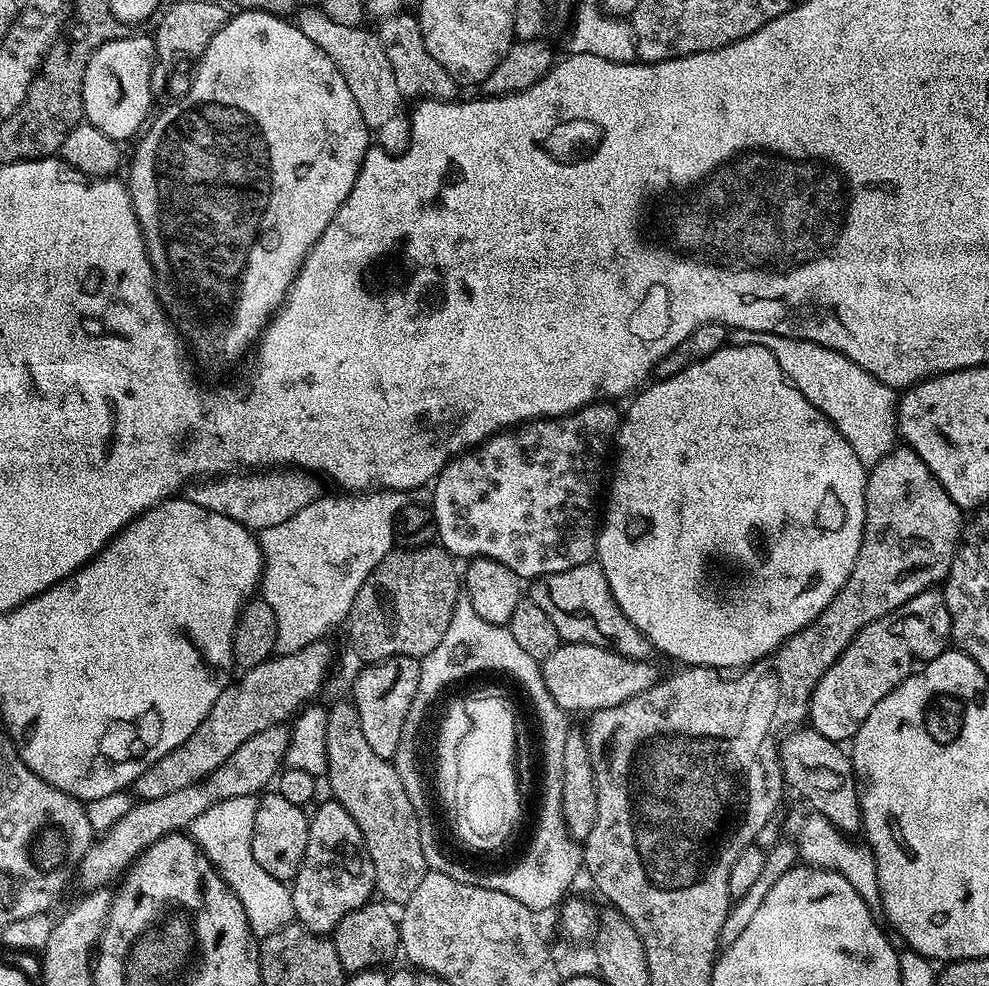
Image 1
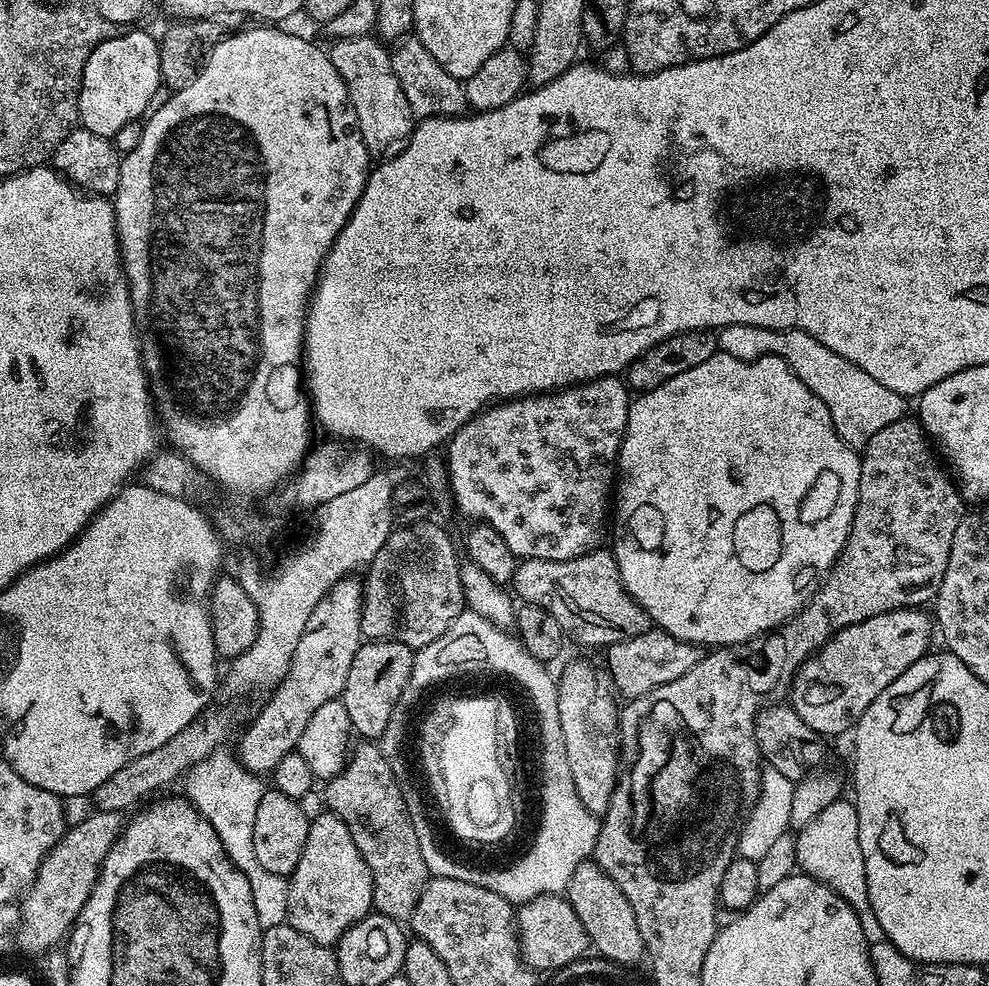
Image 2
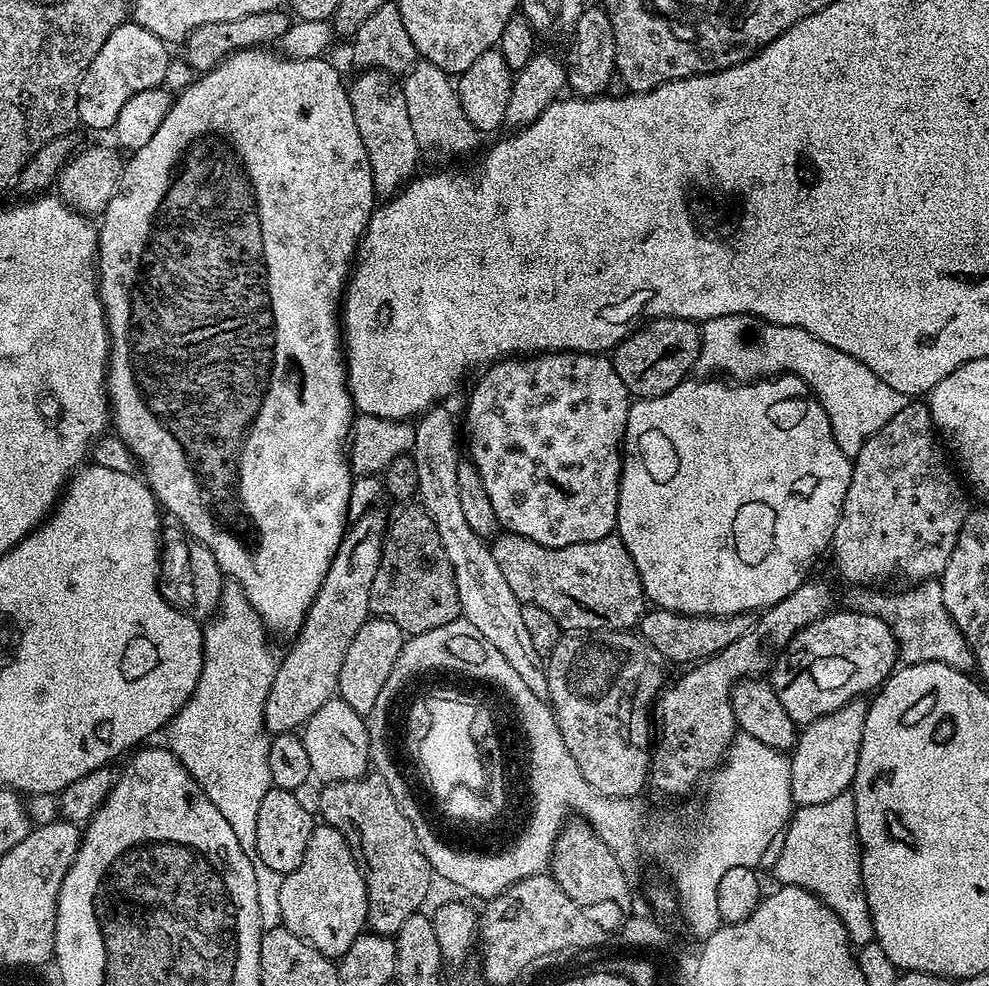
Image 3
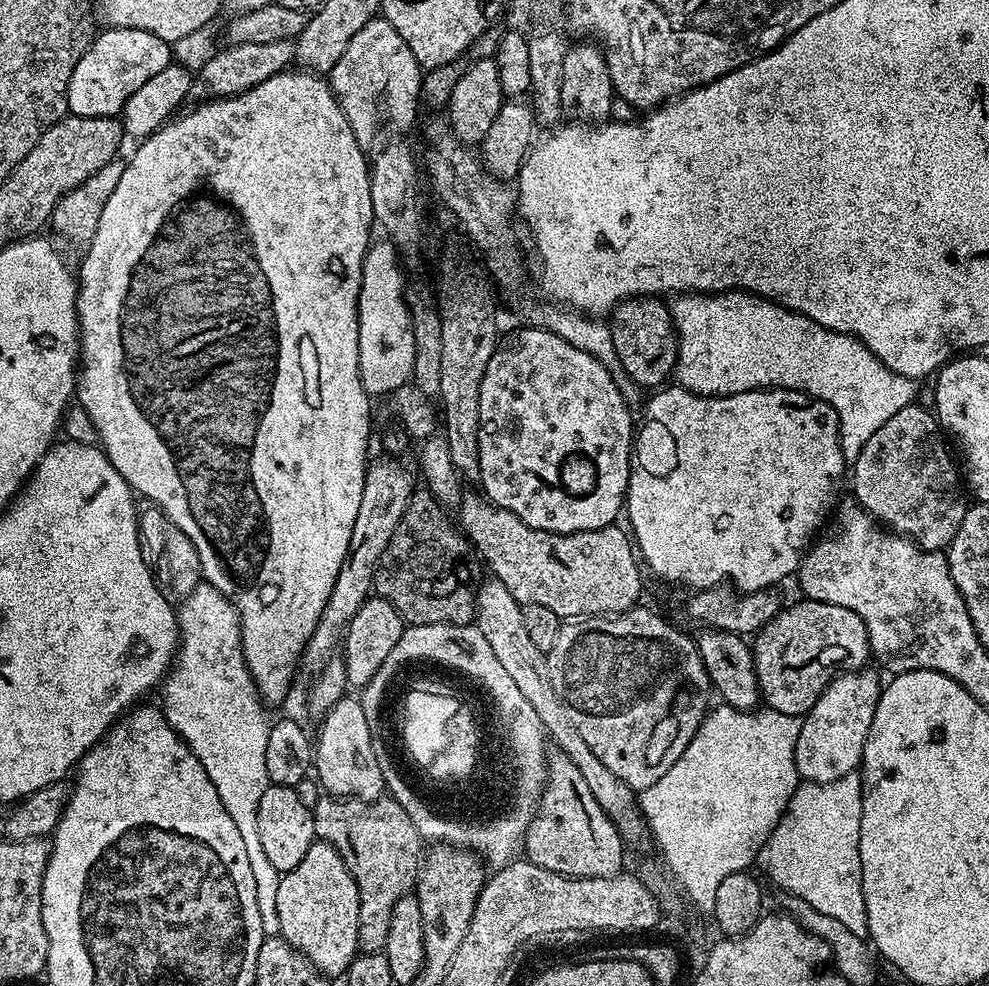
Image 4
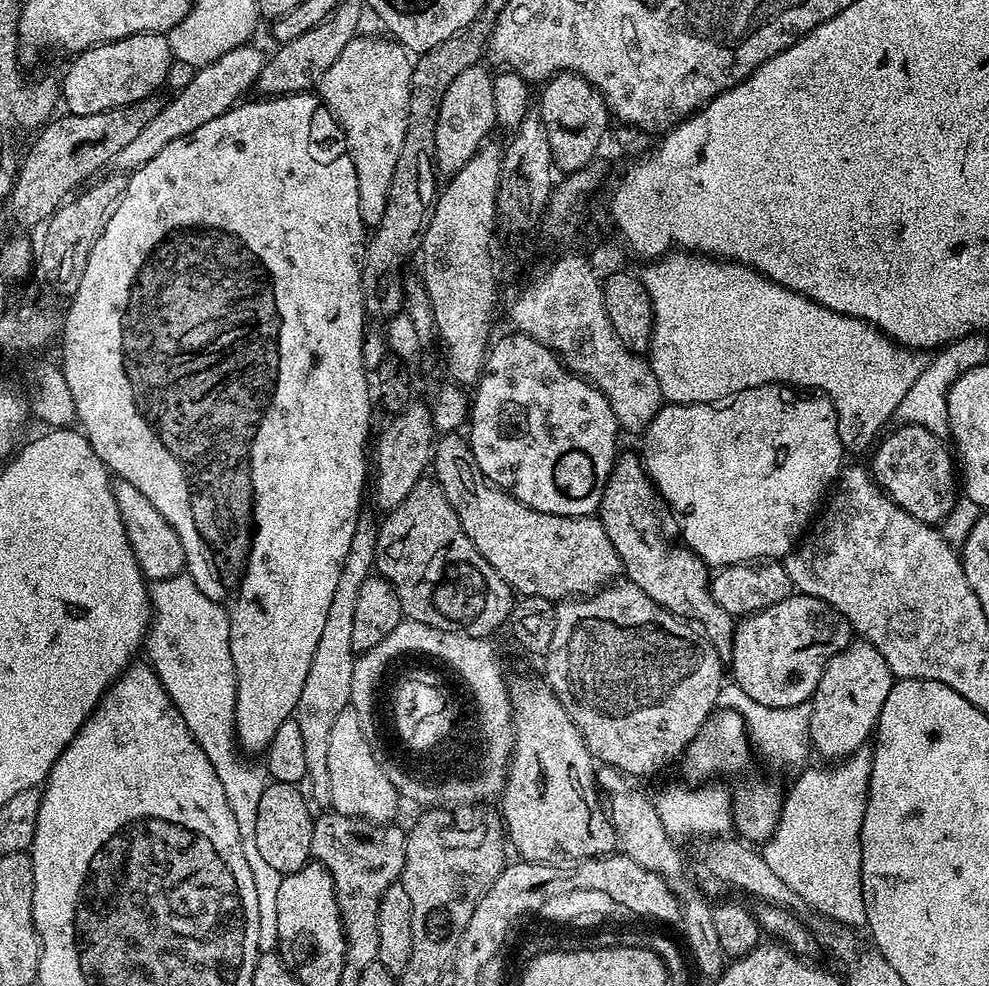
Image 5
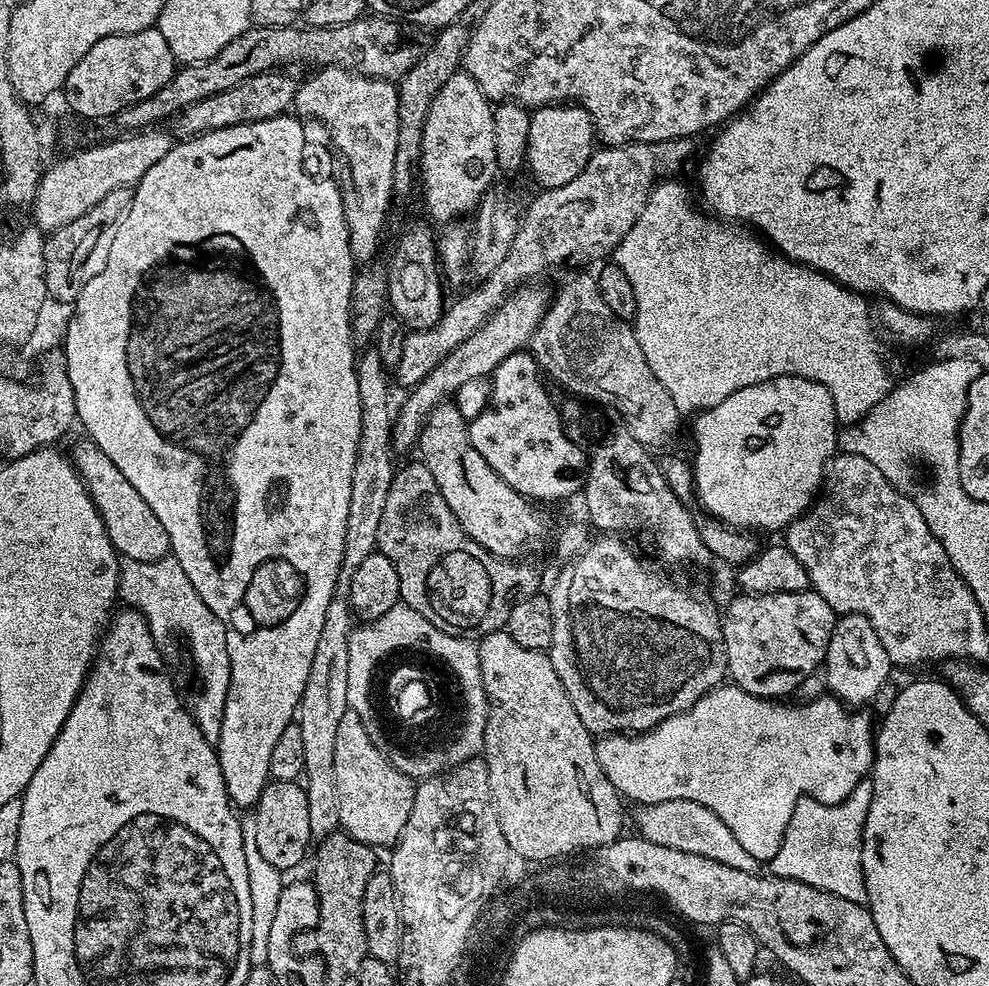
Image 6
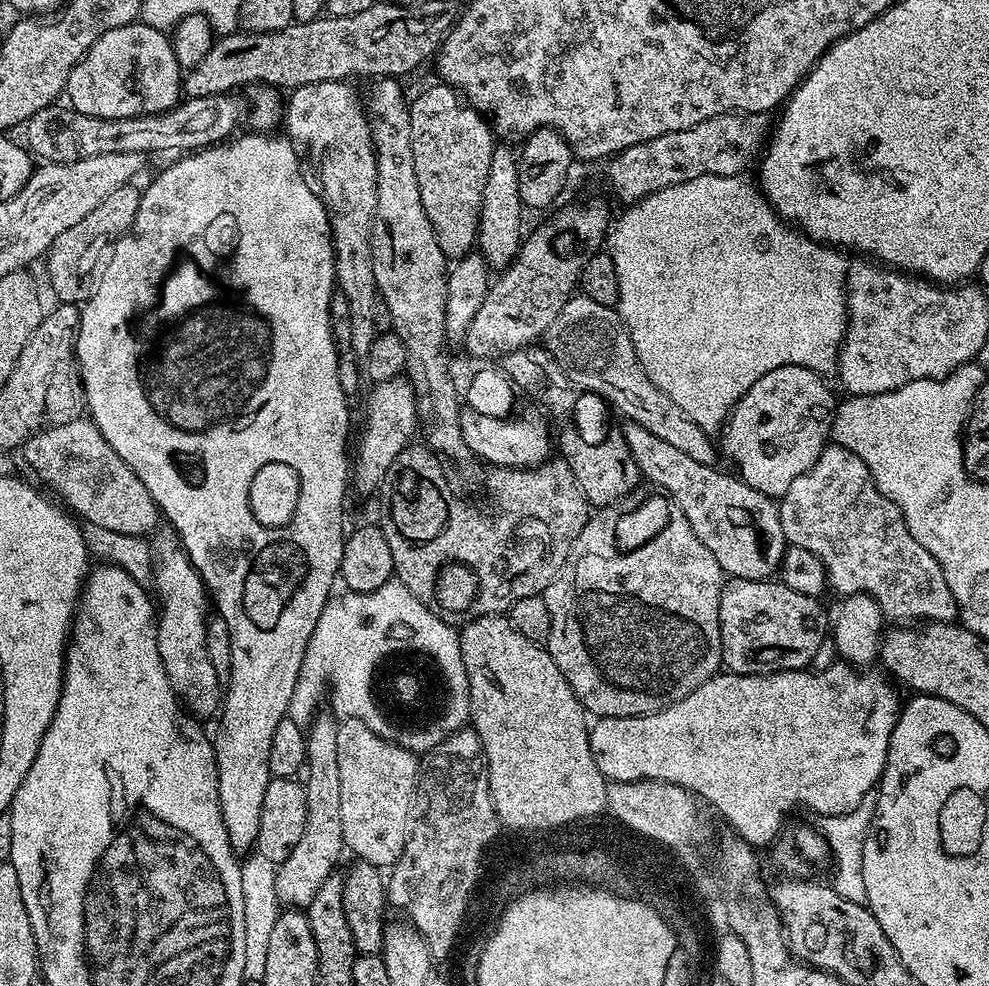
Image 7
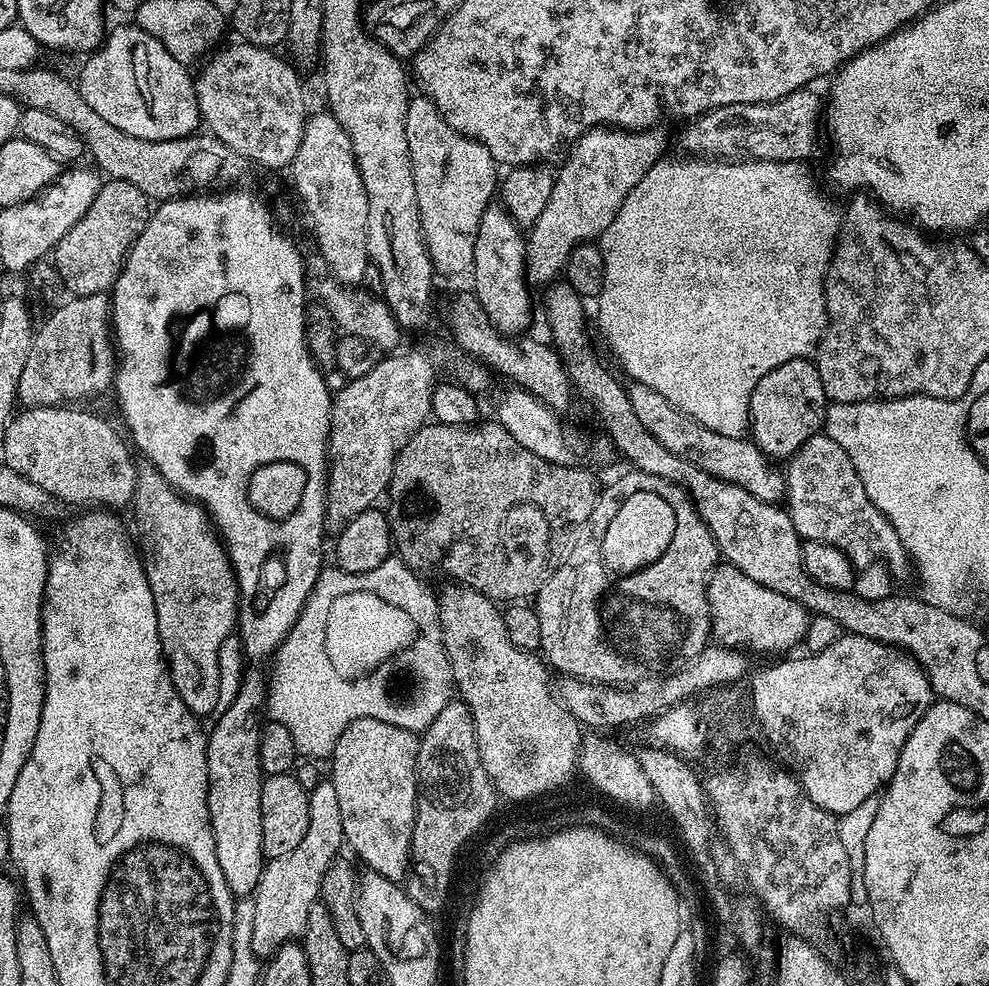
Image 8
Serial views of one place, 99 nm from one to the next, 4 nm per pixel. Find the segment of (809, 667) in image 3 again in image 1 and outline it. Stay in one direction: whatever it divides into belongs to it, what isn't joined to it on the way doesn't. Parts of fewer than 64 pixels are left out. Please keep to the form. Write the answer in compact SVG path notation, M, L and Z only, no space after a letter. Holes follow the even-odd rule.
M940 590L919 592L914 598L910 598L910 602L898 606L898 610L878 618L878 622L870 622L853 638L850 646L846 646L834 666L830 666L826 674L822 674L818 686L814 686L808 703L810 727L822 734L822 738L837 742L851 741L858 734L862 722L866 722L870 710L874 710L874 706L878 706L878 702L882 702L886 694L893 692L907 676L917 671L921 662L932 660L945 651L949 647L951 635L952 619L946 610L944 593Z

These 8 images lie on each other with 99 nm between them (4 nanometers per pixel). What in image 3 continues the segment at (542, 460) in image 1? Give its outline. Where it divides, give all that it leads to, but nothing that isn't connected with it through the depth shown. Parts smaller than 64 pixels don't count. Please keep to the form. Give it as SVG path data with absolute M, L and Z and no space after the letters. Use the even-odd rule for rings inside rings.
M545 352L543 354L528 354L523 358L501 358L491 366L483 369L480 381L472 388L472 397L468 400L468 448L472 465L482 476L482 486L486 486L486 494L490 497L490 502L494 506L494 514L498 514L498 522L504 532L513 532L515 536L530 538L530 542L538 542L538 546L547 548L561 548L562 546L574 546L582 542L594 542L598 538L606 538L616 532L616 515L618 514L618 494L620 493L620 469L622 467L622 445L624 443L624 431L628 421L628 409L630 407L630 397L622 378L614 370L611 359L604 354L593 354L590 352Z

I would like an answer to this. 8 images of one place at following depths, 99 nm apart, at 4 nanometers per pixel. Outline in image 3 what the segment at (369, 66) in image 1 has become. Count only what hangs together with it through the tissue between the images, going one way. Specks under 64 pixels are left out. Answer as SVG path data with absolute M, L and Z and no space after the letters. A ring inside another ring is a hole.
M369 68L359 74L353 84L351 81L347 85L354 122L358 122L358 134L362 134L362 146L366 146L370 158L370 174L377 197L391 198L417 175L416 163L422 159L422 153L410 126L401 81L382 68Z

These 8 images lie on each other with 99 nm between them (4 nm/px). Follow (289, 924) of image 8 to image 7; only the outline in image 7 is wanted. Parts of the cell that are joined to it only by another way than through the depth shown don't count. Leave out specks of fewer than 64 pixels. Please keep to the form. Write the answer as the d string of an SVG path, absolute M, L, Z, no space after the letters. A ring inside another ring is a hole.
M317 715L306 728L306 777L303 781L306 790L306 830L302 830L302 839L298 846L290 850L290 858L286 858L276 869L276 894L281 905L292 910L307 909L309 902L318 894L318 886L333 875L336 859L345 855L344 839L342 838L342 785L338 782L338 720L335 715Z

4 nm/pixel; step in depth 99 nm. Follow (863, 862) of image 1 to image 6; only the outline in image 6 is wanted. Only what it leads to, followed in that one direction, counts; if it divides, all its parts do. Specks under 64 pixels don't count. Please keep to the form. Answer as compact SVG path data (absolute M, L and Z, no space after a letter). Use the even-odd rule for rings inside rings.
M865 778L840 804L823 804L809 796L801 798L790 814L782 846L770 861L771 875L814 886L838 898L846 898L846 902L867 905L862 838L871 797L872 781Z

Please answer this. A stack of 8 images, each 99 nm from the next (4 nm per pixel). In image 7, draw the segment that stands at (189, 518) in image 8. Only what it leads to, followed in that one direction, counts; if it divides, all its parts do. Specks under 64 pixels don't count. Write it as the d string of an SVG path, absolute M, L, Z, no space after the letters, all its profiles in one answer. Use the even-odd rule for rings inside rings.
M157 535L151 541L152 580L156 584L155 595L158 597L158 654L170 678L181 708L201 722L215 717L222 703L222 681L214 670L214 662L208 657L208 621L210 619L210 597L202 578L194 570L190 558L180 546L175 535Z

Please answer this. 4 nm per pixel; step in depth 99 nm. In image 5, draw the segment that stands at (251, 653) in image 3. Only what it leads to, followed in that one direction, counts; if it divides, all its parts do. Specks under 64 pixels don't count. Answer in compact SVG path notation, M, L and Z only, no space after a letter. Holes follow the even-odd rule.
M181 574L174 578L155 581L149 587L148 601L152 604L152 622L146 637L147 659L158 674L166 694L178 706L178 714L182 714L182 722L190 726L190 734L198 746L202 746L202 754L210 758L210 766L214 766L214 774L218 774L218 782L222 782L222 790L226 790L226 802L230 802L230 810L234 810L234 818L238 822L238 834L242 838L242 850L246 854L246 862L250 862L250 874L254 874L254 891L258 894L258 946L261 952L277 951L278 938L278 886L282 886L284 876L274 866L269 866L258 850L258 842L254 842L254 826L258 819L258 802L262 799L262 790L266 783L266 772L263 767L255 768L240 757L241 749L236 742L236 667L230 654L230 622L224 613L224 605L216 604L192 581L192 577Z

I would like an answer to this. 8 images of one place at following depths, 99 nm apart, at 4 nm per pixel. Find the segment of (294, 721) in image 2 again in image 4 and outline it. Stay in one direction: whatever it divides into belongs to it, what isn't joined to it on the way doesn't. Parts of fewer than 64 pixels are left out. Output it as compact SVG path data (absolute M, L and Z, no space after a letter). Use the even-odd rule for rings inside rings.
M400 458L381 459L377 464L372 462L367 465L362 502L358 505L358 518L354 518L354 531L350 534L348 553L342 562L342 570L338 570L334 590L330 590L330 598L322 610L322 618L318 620L310 642L304 648L302 664L312 674L322 671L326 662L337 655L342 637L348 630L348 623L354 618L354 614L358 614L362 602L373 591L376 567L380 564L386 546L390 546L390 538L394 538L394 530L398 530L398 522L402 522L402 514L406 514L406 506L418 484L413 465L411 468L410 465L403 464L405 461Z

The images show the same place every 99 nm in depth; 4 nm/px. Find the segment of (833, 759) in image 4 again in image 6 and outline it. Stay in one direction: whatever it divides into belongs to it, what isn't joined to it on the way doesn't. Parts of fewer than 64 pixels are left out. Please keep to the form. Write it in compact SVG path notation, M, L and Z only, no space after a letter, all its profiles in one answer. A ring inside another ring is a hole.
M862 614L841 615L837 619L822 667L827 691L848 706L868 706L864 704L883 690L888 675L894 672L886 649L878 642L878 634L874 634L874 626L870 626L870 618Z

